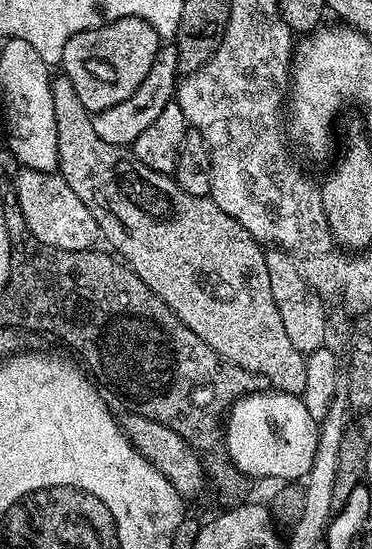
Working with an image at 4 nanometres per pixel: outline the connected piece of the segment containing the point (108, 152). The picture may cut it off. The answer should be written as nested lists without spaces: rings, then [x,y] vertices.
[[[58,75],[58,77],[52,78],[52,83],[51,99],[55,107],[55,127],[57,128],[57,164],[61,177],[67,179],[71,191],[75,191],[75,195],[79,195],[79,199],[83,199],[85,205],[96,207],[98,210],[101,208],[103,212],[110,213],[117,220],[117,225],[121,228],[121,245],[125,248],[123,257],[129,268],[139,275],[139,279],[143,279],[143,283],[147,283],[147,287],[151,287],[151,291],[155,291],[155,295],[159,295],[159,299],[163,299],[163,303],[167,303],[167,307],[171,307],[173,314],[182,323],[191,327],[191,331],[195,331],[195,335],[199,335],[199,339],[203,339],[203,343],[207,343],[207,347],[214,349],[218,356],[247,371],[263,375],[278,393],[299,395],[303,391],[303,387],[307,387],[306,354],[300,353],[295,347],[295,343],[291,343],[291,338],[287,336],[287,330],[283,327],[283,319],[279,319],[279,307],[275,307],[275,298],[271,296],[271,279],[267,275],[267,259],[262,242],[254,239],[235,219],[231,219],[231,215],[227,215],[227,211],[219,211],[212,196],[187,195],[187,191],[183,191],[183,187],[179,187],[170,174],[151,171],[151,167],[139,163],[139,159],[135,159],[133,152],[126,146],[106,143],[105,140],[99,139],[99,135],[95,135],[93,117],[87,111],[87,107],[83,107],[83,103],[79,103],[79,95],[75,95],[75,87],[71,87],[71,79],[64,75]]]

